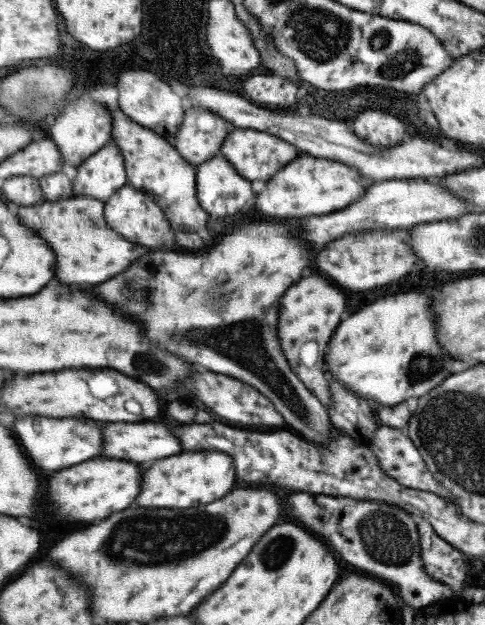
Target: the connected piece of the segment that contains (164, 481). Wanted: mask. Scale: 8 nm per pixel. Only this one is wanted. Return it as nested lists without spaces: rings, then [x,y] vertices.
[[[208,451],[204,453],[180,453],[166,459],[160,459],[158,463],[150,465],[142,473],[140,493],[136,495],[136,505],[144,507],[164,507],[164,509],[186,509],[198,503],[210,503],[214,499],[224,497],[234,487],[234,467],[232,459],[222,453]]]

